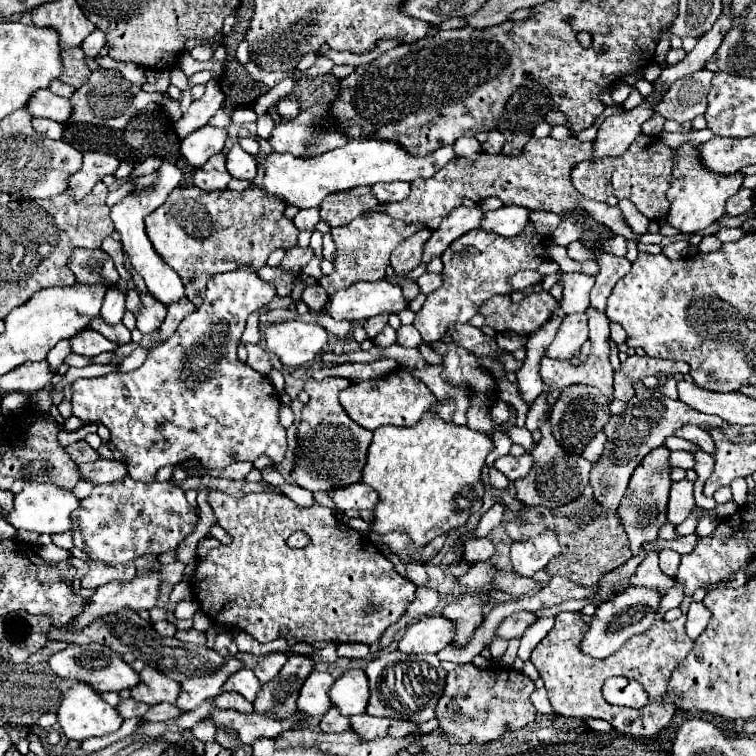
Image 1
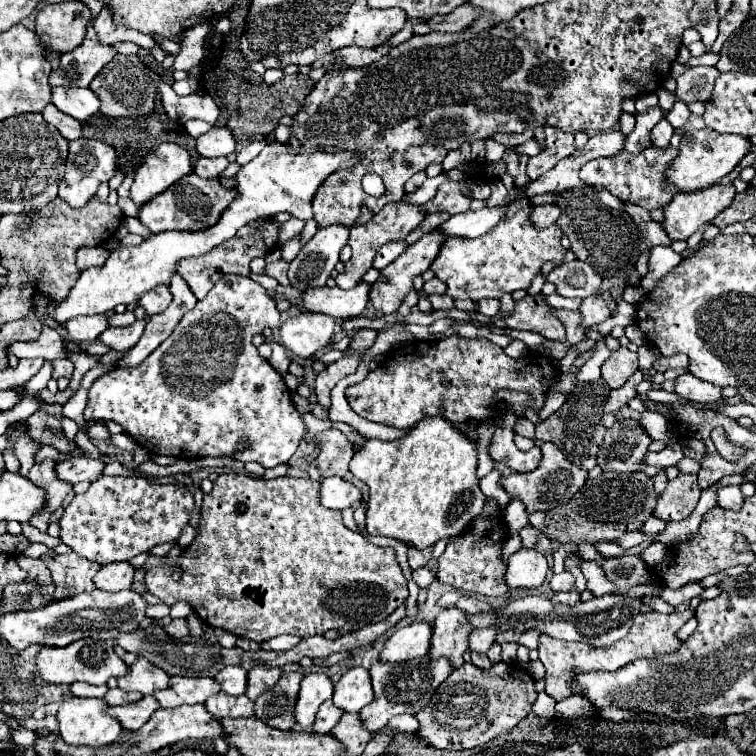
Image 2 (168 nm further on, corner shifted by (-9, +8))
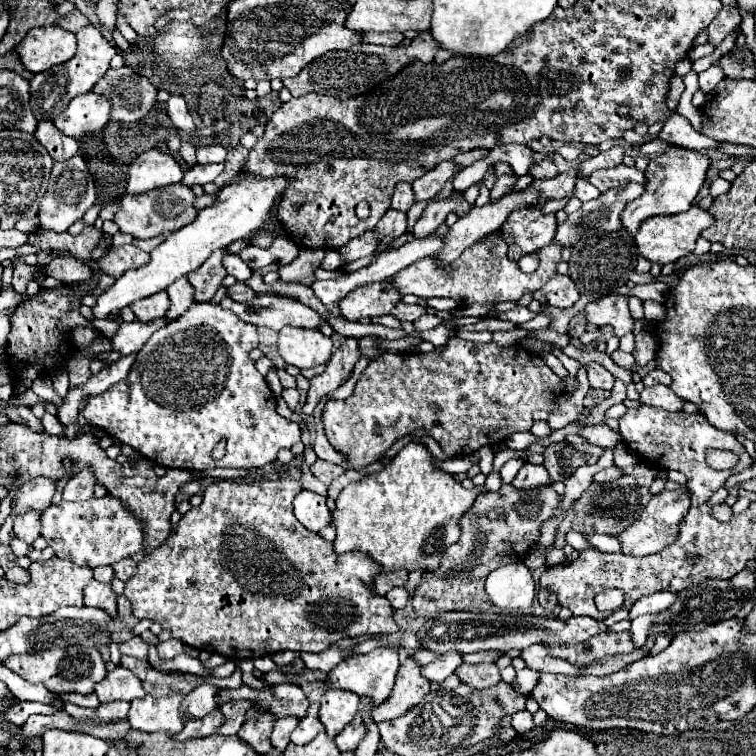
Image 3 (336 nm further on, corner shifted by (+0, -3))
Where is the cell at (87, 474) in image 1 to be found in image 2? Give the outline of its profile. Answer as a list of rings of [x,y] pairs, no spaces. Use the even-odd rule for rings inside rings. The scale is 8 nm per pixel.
[[[71,458],[71,460],[63,460],[57,464],[57,476],[65,482],[71,482],[71,484],[77,484],[81,480],[87,480],[87,482],[95,482],[103,476],[103,470],[105,470],[105,462],[99,458]]]

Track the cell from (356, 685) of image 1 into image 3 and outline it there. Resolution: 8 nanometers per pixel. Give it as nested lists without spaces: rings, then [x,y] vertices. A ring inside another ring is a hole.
[[[328,689],[324,693],[320,701],[318,719],[326,727],[326,733],[330,737],[336,737],[356,717],[358,703],[358,695],[352,695],[350,691]]]

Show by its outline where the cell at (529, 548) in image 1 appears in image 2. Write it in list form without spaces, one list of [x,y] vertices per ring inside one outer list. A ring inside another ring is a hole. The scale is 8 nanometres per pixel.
[[[521,548],[509,558],[505,582],[509,588],[537,588],[543,584],[547,568],[547,558],[541,552],[533,548]]]

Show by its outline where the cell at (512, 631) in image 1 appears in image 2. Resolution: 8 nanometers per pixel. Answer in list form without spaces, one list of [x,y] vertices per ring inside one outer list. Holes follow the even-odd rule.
[[[479,628],[479,630],[473,630],[471,636],[469,636],[469,650],[471,652],[487,652],[491,644],[495,644],[497,636],[501,632],[497,632],[497,628]]]

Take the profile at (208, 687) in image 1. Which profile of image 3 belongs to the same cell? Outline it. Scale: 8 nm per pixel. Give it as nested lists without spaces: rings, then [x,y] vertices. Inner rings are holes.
[[[170,693],[160,699],[152,699],[152,695],[146,695],[144,699],[134,699],[130,703],[128,723],[136,731],[164,731],[176,735],[184,727],[184,719],[180,713],[182,699],[184,695],[180,693]]]

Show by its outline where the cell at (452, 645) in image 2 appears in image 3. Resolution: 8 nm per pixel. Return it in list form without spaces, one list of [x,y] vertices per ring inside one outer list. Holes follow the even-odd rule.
[[[408,657],[398,671],[392,695],[382,705],[374,707],[372,711],[374,723],[402,717],[406,711],[418,705],[428,691],[430,691],[430,681],[420,675],[420,665],[412,657]]]

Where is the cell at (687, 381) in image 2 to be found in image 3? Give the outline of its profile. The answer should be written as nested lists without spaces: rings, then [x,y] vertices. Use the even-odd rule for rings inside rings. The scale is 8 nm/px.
[[[652,385],[652,387],[644,387],[644,391],[640,393],[638,399],[642,405],[650,405],[650,407],[660,407],[666,411],[680,411],[684,401],[678,399],[678,395],[666,387],[666,385]]]

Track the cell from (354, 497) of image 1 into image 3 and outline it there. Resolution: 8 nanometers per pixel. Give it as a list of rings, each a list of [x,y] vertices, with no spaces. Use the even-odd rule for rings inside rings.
[[[306,489],[300,491],[300,495],[294,499],[294,515],[308,531],[314,533],[330,523],[330,509],[326,507],[326,497]]]

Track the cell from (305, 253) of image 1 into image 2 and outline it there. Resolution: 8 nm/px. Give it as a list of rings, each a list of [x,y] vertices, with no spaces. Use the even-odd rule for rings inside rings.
[[[277,260],[277,262],[271,262],[267,264],[265,272],[269,276],[273,276],[275,280],[279,280],[279,284],[289,284],[289,278],[287,278],[287,268],[289,268],[289,262],[287,260]]]

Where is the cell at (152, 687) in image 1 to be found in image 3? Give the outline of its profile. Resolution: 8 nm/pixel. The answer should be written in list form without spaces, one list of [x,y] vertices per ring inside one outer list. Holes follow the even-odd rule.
[[[116,667],[110,671],[98,687],[94,687],[94,693],[98,695],[100,703],[112,703],[112,701],[132,701],[142,699],[146,695],[140,679],[132,675],[126,667]]]

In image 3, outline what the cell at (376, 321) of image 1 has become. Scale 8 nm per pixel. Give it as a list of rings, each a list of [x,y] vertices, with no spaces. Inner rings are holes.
[[[388,281],[372,283],[346,295],[346,299],[340,301],[340,315],[346,321],[360,321],[370,319],[374,315],[388,315],[400,299],[402,295]]]

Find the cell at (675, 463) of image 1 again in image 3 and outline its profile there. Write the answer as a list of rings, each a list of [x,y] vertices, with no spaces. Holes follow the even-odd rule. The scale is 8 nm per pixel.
[[[608,467],[608,469],[598,471],[598,473],[592,477],[592,481],[594,481],[594,483],[608,483],[608,481],[618,479],[618,477],[622,477],[622,475],[620,475],[620,469],[618,469],[618,467]]]

